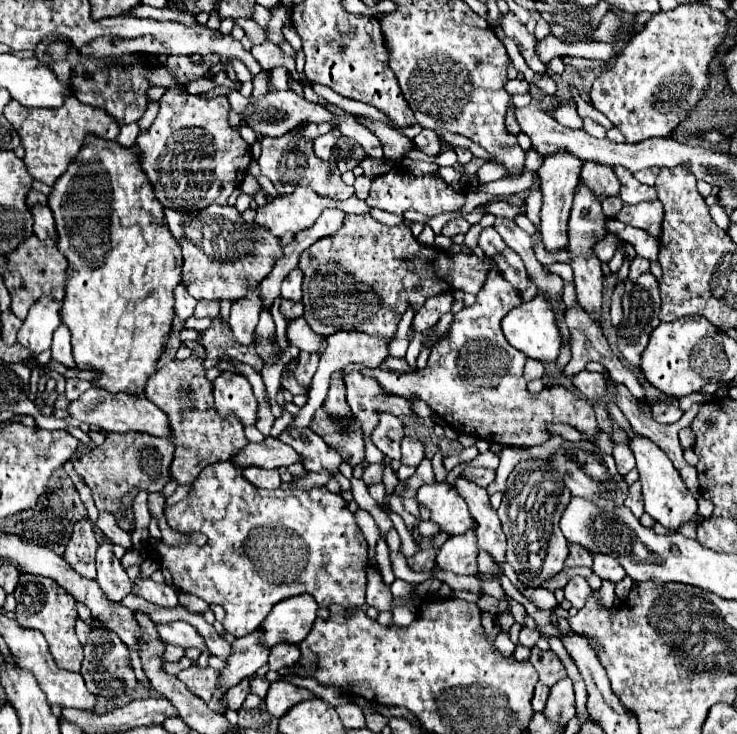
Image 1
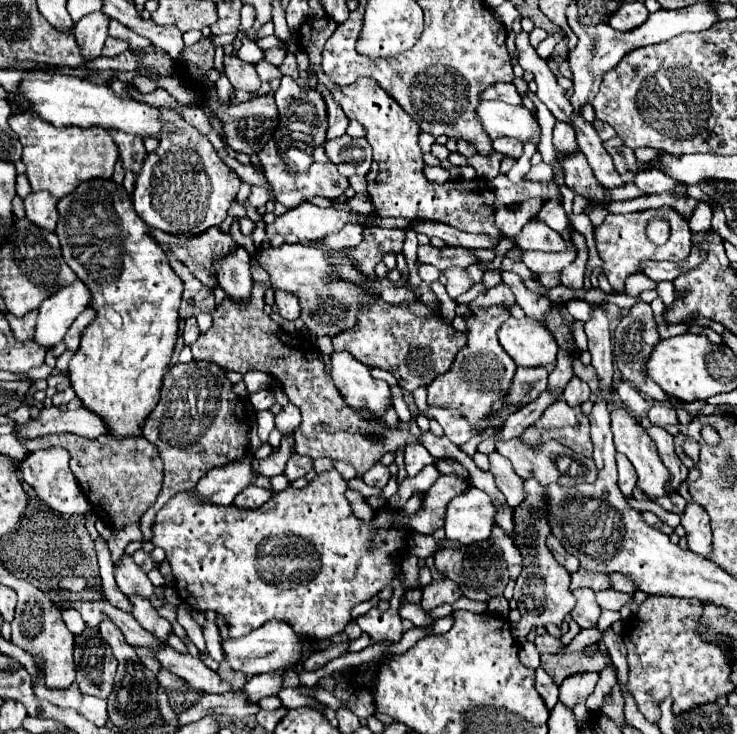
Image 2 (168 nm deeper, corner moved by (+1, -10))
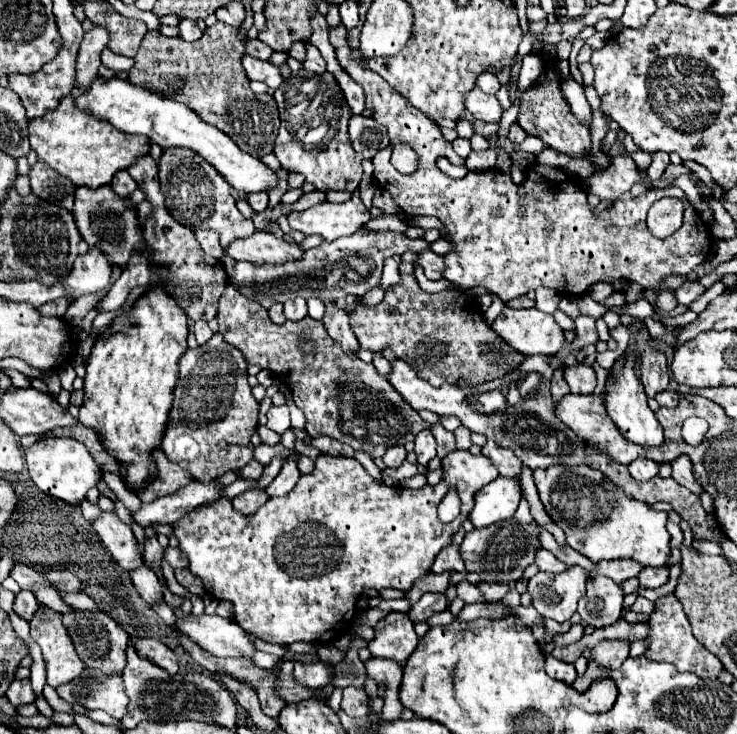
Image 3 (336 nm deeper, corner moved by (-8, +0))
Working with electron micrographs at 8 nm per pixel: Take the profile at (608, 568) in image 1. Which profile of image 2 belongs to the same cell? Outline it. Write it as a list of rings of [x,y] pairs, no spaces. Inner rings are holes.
[[[609,573],[609,583],[611,583],[611,589],[623,591],[623,593],[629,593],[629,595],[633,595],[637,591],[633,581],[629,577],[621,575],[621,573]]]

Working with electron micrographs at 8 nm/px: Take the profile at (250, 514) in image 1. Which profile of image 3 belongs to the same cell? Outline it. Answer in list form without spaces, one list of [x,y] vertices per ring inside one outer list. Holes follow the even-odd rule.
[[[452,451],[442,459],[441,465],[446,469],[446,477],[436,487],[396,489],[372,479],[356,459],[320,455],[310,475],[302,475],[288,495],[268,499],[254,515],[246,517],[236,513],[228,499],[218,499],[216,503],[190,511],[174,523],[174,535],[180,539],[180,547],[190,559],[188,569],[202,579],[210,595],[234,605],[234,621],[244,631],[254,633],[262,641],[280,645],[294,641],[332,643],[344,635],[346,625],[352,625],[356,603],[364,589],[378,591],[392,587],[408,591],[414,581],[430,573],[436,555],[452,543],[452,535],[470,515],[478,489],[498,477],[498,471],[484,455],[472,455],[470,451]],[[450,485],[458,489],[462,513],[454,523],[442,523],[436,509]],[[308,569],[312,577],[306,575]]]

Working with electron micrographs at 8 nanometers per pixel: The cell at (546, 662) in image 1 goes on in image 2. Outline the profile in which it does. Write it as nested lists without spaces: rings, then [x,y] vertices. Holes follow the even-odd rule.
[[[581,651],[567,655],[541,655],[541,669],[545,669],[557,685],[575,673],[601,671],[603,667],[605,657],[601,653],[597,653],[595,657],[585,657]]]

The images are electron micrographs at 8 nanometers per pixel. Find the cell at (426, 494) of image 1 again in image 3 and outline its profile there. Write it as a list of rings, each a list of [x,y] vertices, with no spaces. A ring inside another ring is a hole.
[[[498,477],[476,495],[476,505],[470,513],[474,527],[486,527],[490,523],[510,519],[522,499],[522,489],[514,477]]]

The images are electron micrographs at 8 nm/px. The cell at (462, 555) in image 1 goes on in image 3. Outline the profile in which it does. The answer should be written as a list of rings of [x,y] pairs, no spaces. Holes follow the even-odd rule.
[[[426,593],[418,603],[414,603],[408,611],[412,623],[428,621],[434,613],[446,609],[446,595],[444,593]]]

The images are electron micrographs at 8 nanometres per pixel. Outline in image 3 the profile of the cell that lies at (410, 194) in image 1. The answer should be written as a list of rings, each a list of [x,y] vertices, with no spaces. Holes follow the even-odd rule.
[[[344,25],[330,29],[330,41],[336,49],[336,57],[338,57],[340,65],[346,69],[346,73],[358,85],[362,85],[362,89],[366,93],[366,107],[376,109],[374,119],[388,129],[390,143],[392,145],[408,143],[420,155],[420,169],[414,175],[402,175],[390,163],[392,147],[380,151],[372,159],[372,163],[376,167],[374,179],[378,181],[378,185],[382,189],[392,193],[394,201],[404,209],[404,213],[430,215],[430,217],[438,217],[442,221],[442,225],[446,227],[446,233],[450,235],[448,241],[454,243],[450,253],[444,255],[446,269],[444,269],[442,277],[446,281],[456,283],[464,289],[484,285],[490,291],[494,291],[502,301],[510,301],[510,299],[516,299],[520,295],[526,295],[530,289],[536,289],[540,285],[548,287],[548,289],[556,289],[560,293],[564,293],[566,285],[568,285],[568,295],[580,297],[582,293],[588,291],[590,285],[594,285],[598,281],[614,283],[616,279],[624,279],[630,283],[638,283],[642,289],[658,289],[660,293],[656,295],[656,303],[658,303],[660,311],[670,313],[678,307],[674,291],[664,285],[664,277],[666,275],[688,275],[696,265],[706,261],[706,257],[712,251],[710,227],[692,209],[692,205],[688,203],[686,193],[682,189],[678,189],[678,187],[658,189],[658,191],[652,189],[652,191],[646,191],[638,197],[624,193],[611,208],[605,209],[600,215],[594,215],[592,207],[586,201],[586,193],[580,189],[580,185],[564,169],[558,169],[558,167],[554,169],[548,165],[532,163],[528,169],[526,181],[520,185],[512,183],[512,177],[508,173],[502,173],[496,169],[494,171],[469,172],[460,181],[454,181],[436,167],[436,159],[440,155],[446,155],[450,161],[458,161],[456,159],[458,155],[452,149],[452,143],[442,137],[436,121],[430,121],[430,117],[418,113],[418,109],[414,109],[414,105],[410,105],[396,89],[390,89],[390,85],[386,85],[386,81],[382,77],[378,77],[378,73],[366,69],[366,65],[362,65],[358,61],[354,61],[350,57],[350,45],[346,41],[348,39],[346,33],[348,31],[344,29]],[[666,195],[682,197],[684,207],[686,207],[684,209],[684,223],[674,235],[670,235],[666,239],[656,239],[646,227],[646,213],[648,213],[648,207],[656,199],[666,197]]]

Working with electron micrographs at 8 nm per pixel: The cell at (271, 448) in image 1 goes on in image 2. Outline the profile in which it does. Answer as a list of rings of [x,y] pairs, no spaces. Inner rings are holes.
[[[245,455],[237,463],[229,463],[229,467],[213,467],[199,483],[197,491],[217,505],[231,505],[239,491],[243,491],[249,483],[255,483],[259,477],[253,471],[253,455]]]

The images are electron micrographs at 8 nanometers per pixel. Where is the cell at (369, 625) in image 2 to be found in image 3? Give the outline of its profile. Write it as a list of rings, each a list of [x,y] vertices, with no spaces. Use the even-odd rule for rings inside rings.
[[[388,613],[376,627],[376,637],[368,643],[372,657],[394,659],[400,667],[406,665],[410,653],[418,645],[414,623],[406,613]]]

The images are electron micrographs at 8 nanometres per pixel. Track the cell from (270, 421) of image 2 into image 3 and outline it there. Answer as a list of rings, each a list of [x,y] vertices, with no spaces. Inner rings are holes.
[[[272,405],[268,411],[268,429],[272,429],[274,433],[282,435],[288,427],[290,427],[290,413],[286,405]]]

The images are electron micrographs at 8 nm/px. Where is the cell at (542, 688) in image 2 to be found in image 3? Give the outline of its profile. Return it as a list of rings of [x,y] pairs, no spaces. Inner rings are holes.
[[[552,655],[546,657],[546,673],[548,673],[550,677],[554,677],[554,679],[560,679],[560,681],[568,683],[568,685],[572,685],[574,679],[578,677],[578,675],[576,675],[576,669],[574,669],[572,663],[558,661],[558,659],[554,659]]]

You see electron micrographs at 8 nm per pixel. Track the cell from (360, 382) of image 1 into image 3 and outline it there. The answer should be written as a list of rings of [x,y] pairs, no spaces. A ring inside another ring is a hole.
[[[324,301],[324,327],[326,331],[330,333],[332,339],[336,339],[342,349],[346,351],[354,351],[358,353],[360,345],[358,345],[358,339],[354,337],[354,331],[350,329],[350,323],[348,323],[348,313],[344,309],[338,309],[334,301]]]

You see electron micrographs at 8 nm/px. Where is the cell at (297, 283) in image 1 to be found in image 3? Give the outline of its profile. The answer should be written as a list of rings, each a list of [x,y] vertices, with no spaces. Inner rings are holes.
[[[296,297],[296,299],[290,299],[284,303],[284,315],[290,321],[300,321],[306,317],[306,313],[308,313],[308,309],[306,309],[306,301],[302,297]]]

